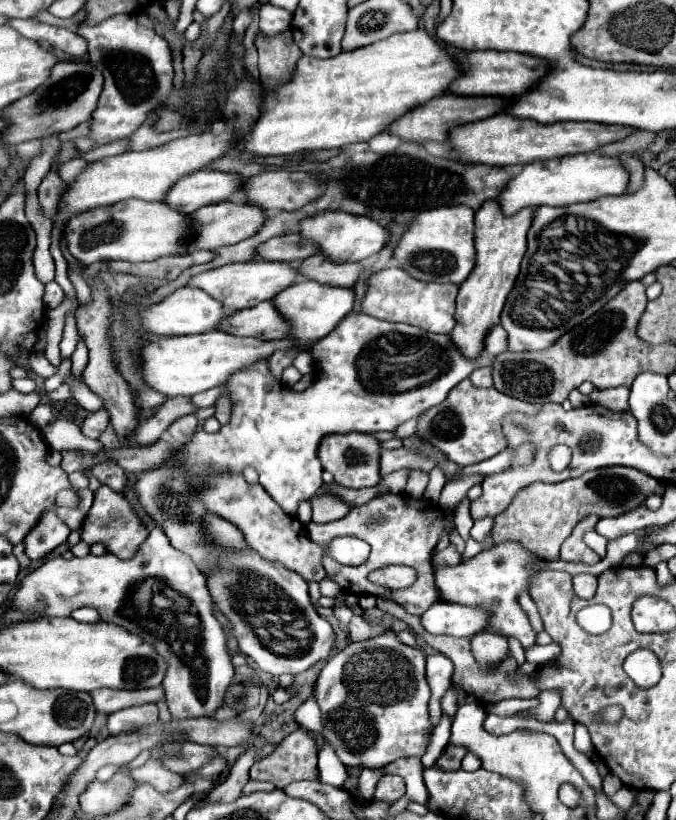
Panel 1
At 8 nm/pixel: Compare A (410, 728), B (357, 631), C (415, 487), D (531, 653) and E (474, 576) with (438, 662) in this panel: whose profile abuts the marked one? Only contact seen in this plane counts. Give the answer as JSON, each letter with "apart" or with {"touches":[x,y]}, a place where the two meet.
{"A":{"touches":[430,692]},"B":"apart","C":"apart","D":"apart","E":"apart"}

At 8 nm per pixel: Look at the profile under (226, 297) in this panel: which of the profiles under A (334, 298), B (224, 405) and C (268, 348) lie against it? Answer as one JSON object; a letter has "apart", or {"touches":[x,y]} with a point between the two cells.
{"A":{"touches":[286,288]},"B":"apart","C":"apart"}

